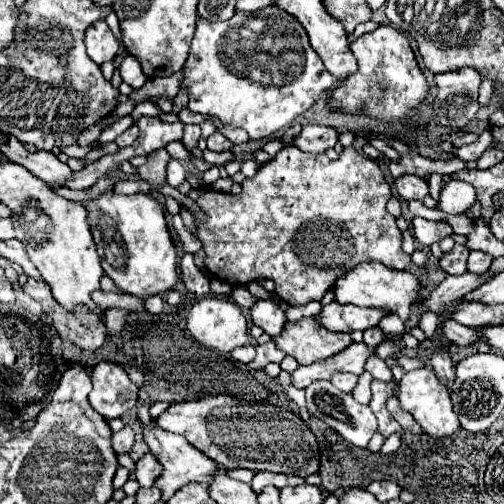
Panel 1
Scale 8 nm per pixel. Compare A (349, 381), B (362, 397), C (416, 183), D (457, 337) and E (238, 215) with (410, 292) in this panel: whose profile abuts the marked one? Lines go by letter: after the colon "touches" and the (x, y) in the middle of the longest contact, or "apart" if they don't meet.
A: apart
B: apart
C: apart
D: apart
E: touches (369, 261)

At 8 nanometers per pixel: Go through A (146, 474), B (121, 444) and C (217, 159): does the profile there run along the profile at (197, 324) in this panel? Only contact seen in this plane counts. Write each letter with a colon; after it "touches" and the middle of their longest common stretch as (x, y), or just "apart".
A: apart
B: apart
C: apart

